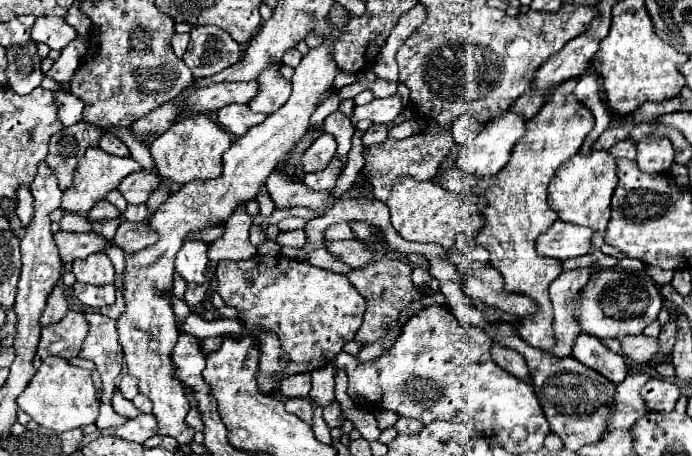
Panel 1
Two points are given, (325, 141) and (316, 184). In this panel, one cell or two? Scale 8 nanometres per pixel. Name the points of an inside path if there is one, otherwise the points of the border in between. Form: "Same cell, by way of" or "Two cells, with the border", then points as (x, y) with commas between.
Two cells, with the border (304, 175), (308, 173), (322, 172), (324, 169), (326, 169), (326, 167), (329, 167), (331, 165), (333, 158), (335, 158)

